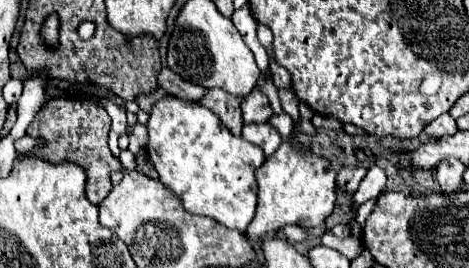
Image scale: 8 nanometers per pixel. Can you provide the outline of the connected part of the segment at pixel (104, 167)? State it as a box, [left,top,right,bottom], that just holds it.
[23,97,121,205]

